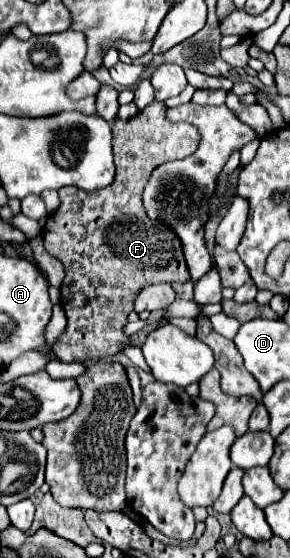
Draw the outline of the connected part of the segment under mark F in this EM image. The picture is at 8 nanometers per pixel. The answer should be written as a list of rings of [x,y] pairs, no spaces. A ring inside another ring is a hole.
[[[152,101],[150,105],[146,105],[146,107],[144,107],[140,113],[136,113],[134,117],[130,117],[130,119],[126,119],[126,121],[116,119],[116,121],[114,121],[114,127],[112,127],[112,135],[114,135],[114,137],[112,137],[112,153],[114,153],[114,165],[116,165],[116,177],[114,177],[112,185],[108,185],[108,187],[104,187],[104,189],[98,189],[96,193],[88,193],[88,191],[84,191],[84,189],[80,191],[78,187],[62,187],[62,189],[58,191],[58,193],[60,193],[60,199],[62,199],[62,205],[60,205],[60,209],[58,209],[54,215],[48,217],[48,221],[46,221],[46,225],[44,225],[44,227],[46,227],[46,229],[44,229],[46,251],[48,251],[50,255],[54,255],[56,259],[60,259],[62,265],[64,265],[64,269],[66,269],[66,277],[64,277],[64,283],[62,283],[60,289],[62,289],[62,309],[64,309],[64,313],[66,313],[68,325],[66,325],[64,337],[60,337],[60,339],[54,343],[54,353],[56,353],[56,357],[58,357],[60,361],[64,361],[64,363],[86,361],[86,359],[102,359],[102,357],[108,357],[108,355],[116,355],[116,353],[120,351],[120,345],[122,345],[122,343],[128,343],[128,339],[126,339],[124,333],[122,333],[122,325],[126,323],[126,315],[132,311],[132,299],[134,299],[136,291],[142,289],[144,285],[162,283],[162,281],[166,281],[166,283],[172,283],[172,281],[186,283],[186,281],[190,281],[190,273],[188,273],[186,261],[184,261],[184,257],[182,257],[182,247],[180,247],[178,237],[176,237],[170,229],[166,229],[164,225],[160,225],[160,223],[156,223],[156,221],[150,221],[150,219],[146,217],[144,207],[142,207],[142,189],[144,189],[144,185],[148,183],[148,177],[150,177],[150,171],[152,171],[152,169],[156,169],[160,163],[172,161],[172,159],[184,159],[186,155],[190,155],[190,153],[198,147],[200,135],[198,135],[196,127],[192,127],[192,125],[188,125],[188,123],[170,123],[170,121],[166,119],[166,107],[164,107],[164,103]],[[72,227],[86,227],[86,235],[82,235],[82,239],[80,239],[80,235],[78,235],[78,237],[70,235],[66,229],[72,229]]]

